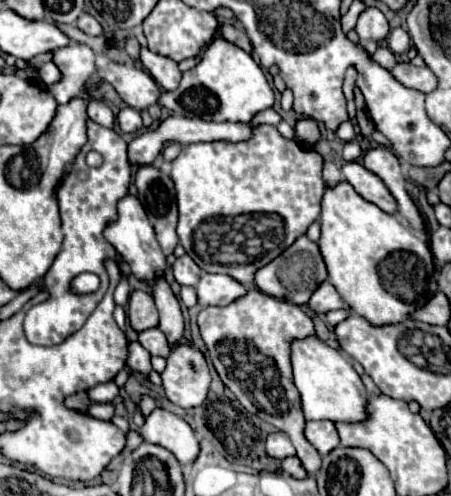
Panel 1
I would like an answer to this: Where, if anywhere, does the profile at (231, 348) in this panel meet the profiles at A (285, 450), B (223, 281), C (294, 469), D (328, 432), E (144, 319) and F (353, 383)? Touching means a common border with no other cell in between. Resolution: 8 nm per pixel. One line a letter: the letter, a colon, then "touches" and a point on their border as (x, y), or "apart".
A: touches (289, 438)
B: touches (229, 303)
C: touches (302, 464)
D: touches (309, 441)
E: apart
F: touches (293, 375)

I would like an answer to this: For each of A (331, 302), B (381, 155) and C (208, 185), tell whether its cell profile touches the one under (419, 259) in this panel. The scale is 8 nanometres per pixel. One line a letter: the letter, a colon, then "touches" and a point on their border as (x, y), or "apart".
A: touches (338, 293)
B: touches (415, 231)
C: touches (320, 203)

